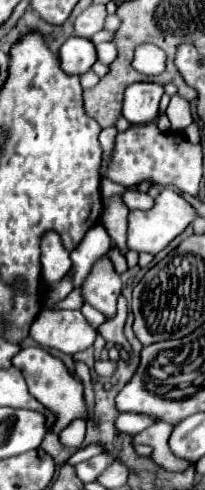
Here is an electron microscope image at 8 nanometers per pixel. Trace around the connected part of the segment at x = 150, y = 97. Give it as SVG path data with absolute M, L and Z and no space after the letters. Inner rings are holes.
M133 83L125 89L123 117L129 123L149 123L159 115L159 101L165 89L159 83Z

